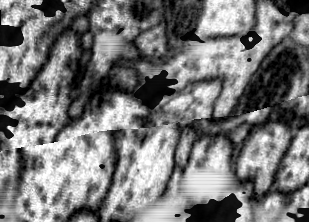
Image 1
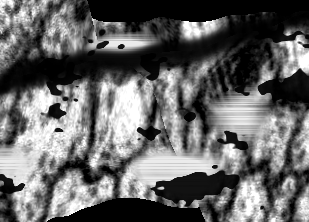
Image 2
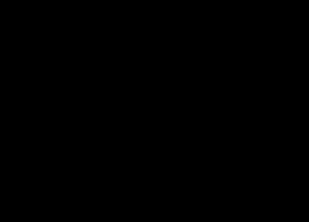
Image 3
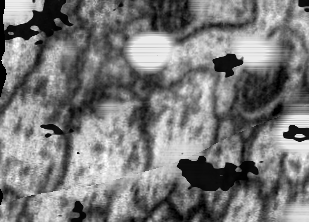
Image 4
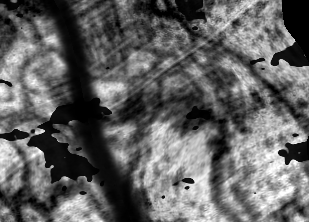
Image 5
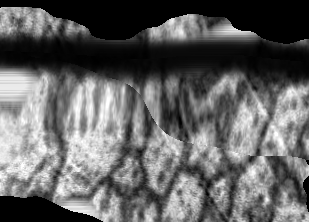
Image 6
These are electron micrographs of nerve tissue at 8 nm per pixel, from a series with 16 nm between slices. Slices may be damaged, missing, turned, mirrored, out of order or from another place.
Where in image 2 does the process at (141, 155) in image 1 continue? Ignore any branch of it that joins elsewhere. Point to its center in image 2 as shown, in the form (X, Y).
(122, 90)

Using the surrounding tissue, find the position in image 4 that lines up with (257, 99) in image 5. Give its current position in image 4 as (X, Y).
(42, 86)

